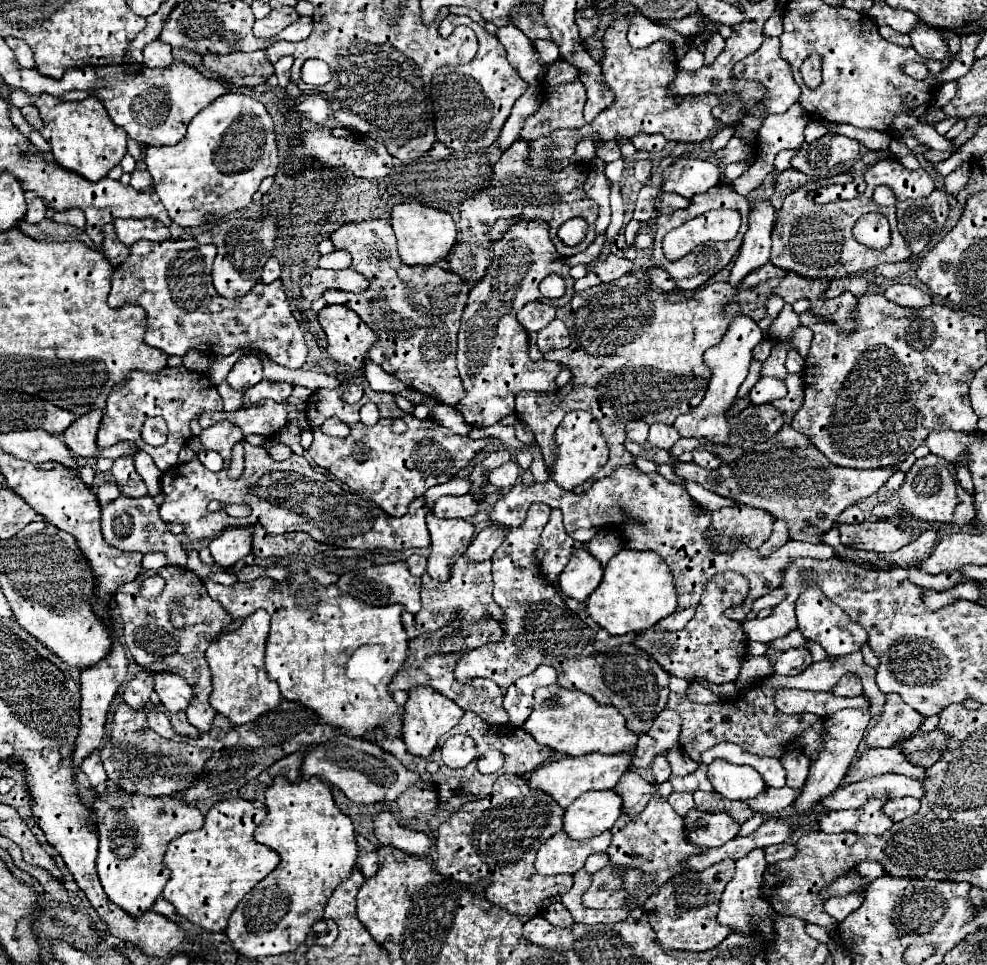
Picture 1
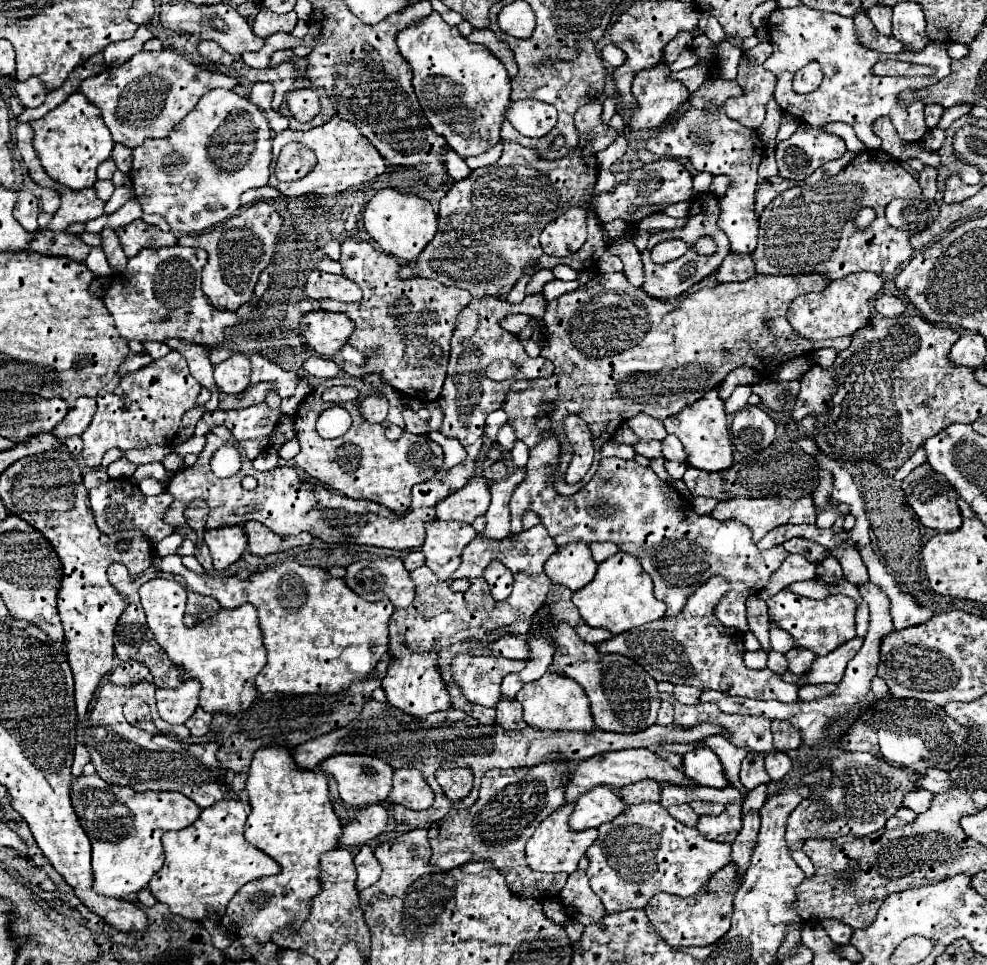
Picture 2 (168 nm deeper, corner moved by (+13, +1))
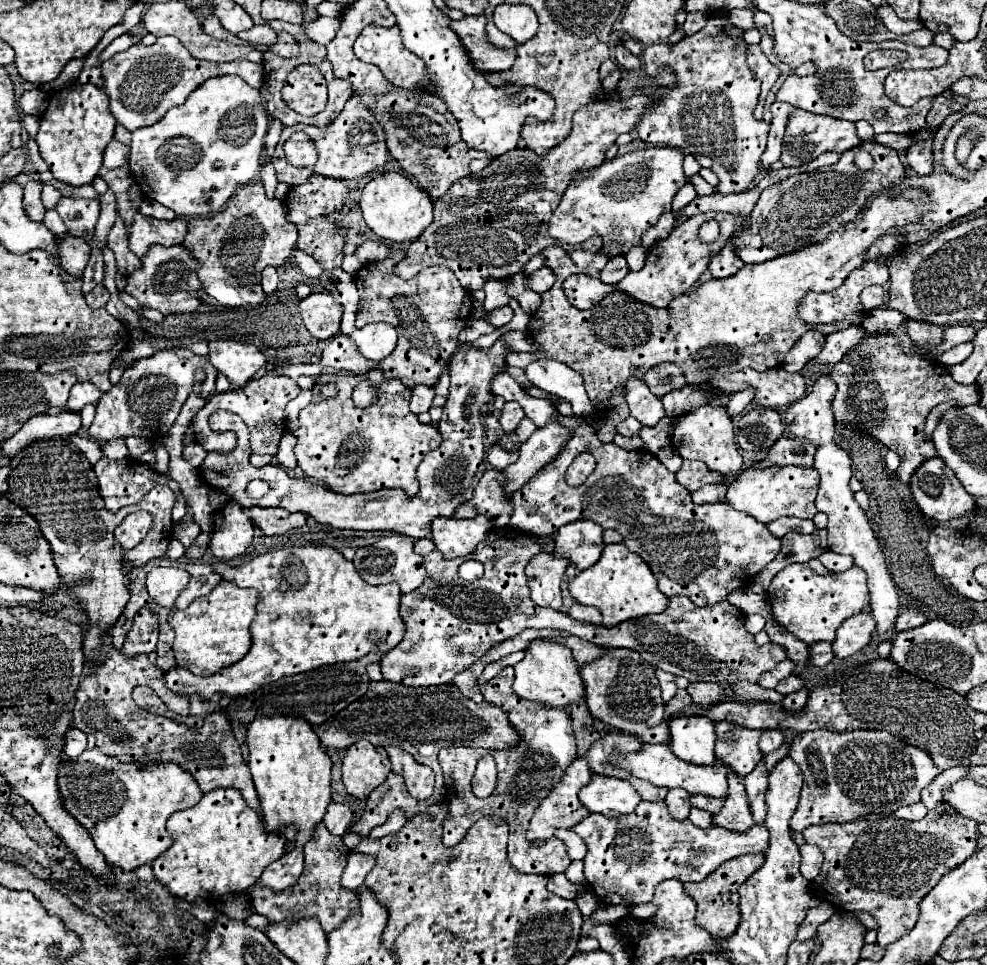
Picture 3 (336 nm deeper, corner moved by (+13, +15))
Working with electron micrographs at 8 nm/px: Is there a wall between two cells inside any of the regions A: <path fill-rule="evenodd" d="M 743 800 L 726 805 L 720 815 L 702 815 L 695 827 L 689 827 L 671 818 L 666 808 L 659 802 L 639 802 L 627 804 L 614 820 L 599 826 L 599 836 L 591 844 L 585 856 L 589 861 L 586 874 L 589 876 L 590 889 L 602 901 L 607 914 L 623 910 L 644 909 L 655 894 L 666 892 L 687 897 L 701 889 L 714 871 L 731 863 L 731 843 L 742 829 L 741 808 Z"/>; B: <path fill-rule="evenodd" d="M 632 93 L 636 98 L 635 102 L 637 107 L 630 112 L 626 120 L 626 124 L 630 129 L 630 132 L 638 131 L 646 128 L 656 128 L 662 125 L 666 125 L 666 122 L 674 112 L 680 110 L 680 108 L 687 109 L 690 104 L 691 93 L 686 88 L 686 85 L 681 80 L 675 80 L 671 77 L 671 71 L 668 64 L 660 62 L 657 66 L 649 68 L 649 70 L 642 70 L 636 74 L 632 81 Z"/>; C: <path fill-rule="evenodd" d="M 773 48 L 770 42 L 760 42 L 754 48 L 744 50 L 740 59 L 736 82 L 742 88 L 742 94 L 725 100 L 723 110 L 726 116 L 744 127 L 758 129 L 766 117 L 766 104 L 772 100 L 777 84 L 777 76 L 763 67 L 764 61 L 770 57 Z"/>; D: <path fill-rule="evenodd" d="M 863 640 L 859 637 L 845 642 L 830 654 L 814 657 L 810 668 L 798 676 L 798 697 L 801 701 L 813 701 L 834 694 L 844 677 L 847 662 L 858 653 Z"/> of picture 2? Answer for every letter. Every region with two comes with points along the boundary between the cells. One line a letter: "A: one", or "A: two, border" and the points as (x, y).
A: two, border (695, 826), (699, 832), (710, 840), (730, 843)
B: one
C: one
D: two, border (837, 683), (807, 683), (799, 687)

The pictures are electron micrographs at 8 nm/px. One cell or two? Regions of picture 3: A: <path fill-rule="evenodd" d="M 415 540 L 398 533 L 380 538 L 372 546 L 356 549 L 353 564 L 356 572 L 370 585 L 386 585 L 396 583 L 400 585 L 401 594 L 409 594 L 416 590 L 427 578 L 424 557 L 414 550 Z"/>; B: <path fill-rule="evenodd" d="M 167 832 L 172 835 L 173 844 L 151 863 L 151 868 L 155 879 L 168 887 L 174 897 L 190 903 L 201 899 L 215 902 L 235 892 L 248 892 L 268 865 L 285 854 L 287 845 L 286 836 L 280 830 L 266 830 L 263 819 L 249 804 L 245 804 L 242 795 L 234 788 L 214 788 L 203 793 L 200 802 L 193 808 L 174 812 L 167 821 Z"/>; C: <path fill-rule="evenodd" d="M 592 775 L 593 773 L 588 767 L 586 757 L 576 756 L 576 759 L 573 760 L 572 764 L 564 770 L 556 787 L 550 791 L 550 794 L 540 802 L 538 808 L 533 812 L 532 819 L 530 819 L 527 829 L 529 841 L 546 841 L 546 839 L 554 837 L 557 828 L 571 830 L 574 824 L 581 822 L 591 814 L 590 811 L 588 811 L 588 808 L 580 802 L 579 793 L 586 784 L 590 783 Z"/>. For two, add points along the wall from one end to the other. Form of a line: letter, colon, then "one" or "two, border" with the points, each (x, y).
A: one
B: one
C: one

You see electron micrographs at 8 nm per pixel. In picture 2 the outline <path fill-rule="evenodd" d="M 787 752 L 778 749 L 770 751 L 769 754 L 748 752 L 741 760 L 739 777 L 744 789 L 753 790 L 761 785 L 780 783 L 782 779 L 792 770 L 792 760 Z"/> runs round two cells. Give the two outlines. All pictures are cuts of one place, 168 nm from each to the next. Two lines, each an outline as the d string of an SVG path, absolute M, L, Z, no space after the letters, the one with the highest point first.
M775 749L765 755L765 769L772 784L783 781L782 779L792 770L792 760L786 753Z
M749 751L741 760L739 777L748 792L761 785L770 786L772 781L765 769L765 755Z

